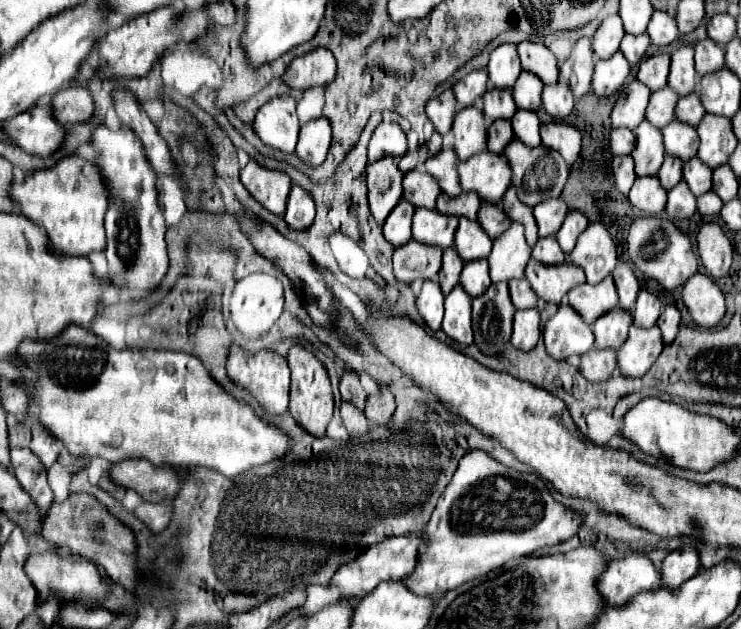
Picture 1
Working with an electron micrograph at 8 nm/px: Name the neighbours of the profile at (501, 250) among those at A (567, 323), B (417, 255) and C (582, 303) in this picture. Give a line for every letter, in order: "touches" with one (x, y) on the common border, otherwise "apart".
A: apart
B: apart
C: apart

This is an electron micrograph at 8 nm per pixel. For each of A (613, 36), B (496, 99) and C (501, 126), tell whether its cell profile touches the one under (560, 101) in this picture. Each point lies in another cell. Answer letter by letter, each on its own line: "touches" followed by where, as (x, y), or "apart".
A: apart
B: apart
C: apart

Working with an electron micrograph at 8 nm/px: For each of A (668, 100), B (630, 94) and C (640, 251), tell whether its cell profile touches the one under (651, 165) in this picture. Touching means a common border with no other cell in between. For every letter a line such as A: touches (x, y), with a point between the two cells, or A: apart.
A: touches (653, 124)
B: touches (638, 124)
C: apart

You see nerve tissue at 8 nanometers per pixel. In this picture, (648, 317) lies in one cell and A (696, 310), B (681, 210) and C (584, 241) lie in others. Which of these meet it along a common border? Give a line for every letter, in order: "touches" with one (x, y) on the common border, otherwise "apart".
A: apart
B: apart
C: apart

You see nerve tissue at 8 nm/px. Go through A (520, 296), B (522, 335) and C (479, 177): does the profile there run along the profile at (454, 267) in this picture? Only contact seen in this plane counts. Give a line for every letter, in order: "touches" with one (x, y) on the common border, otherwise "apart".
A: apart
B: apart
C: apart

